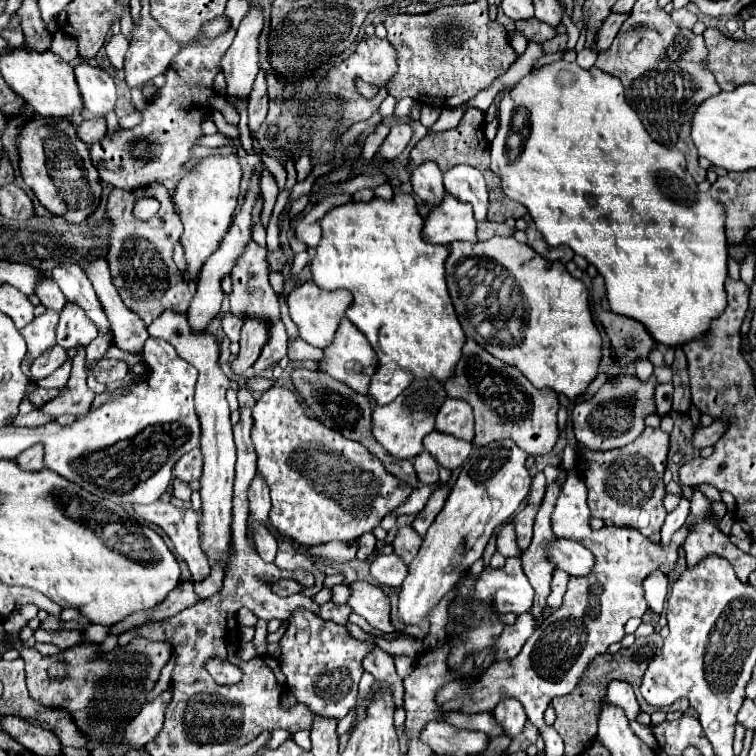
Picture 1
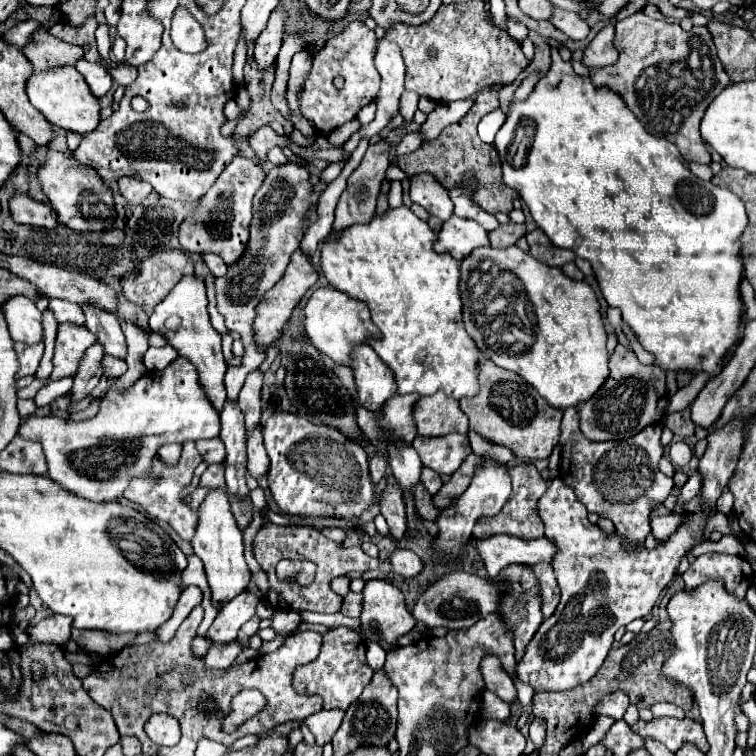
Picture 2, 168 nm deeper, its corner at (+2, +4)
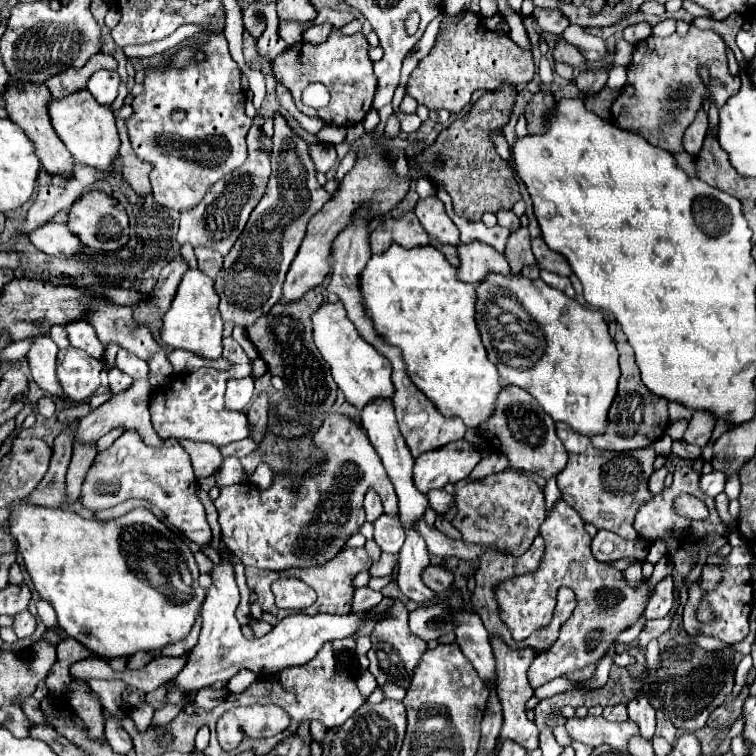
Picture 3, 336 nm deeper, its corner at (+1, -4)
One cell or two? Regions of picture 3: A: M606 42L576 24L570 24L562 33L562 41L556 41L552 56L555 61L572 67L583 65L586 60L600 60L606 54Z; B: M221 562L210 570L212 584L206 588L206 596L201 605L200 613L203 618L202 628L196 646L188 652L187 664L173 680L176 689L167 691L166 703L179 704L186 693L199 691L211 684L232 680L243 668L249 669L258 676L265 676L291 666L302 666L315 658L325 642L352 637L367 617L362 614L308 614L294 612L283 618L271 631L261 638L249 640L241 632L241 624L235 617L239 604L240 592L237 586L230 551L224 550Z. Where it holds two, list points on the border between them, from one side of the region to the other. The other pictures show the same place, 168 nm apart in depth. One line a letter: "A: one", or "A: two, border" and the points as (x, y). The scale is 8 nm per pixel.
A: two, border (562, 41), (565, 40), (572, 43), (586, 59)
B: one

